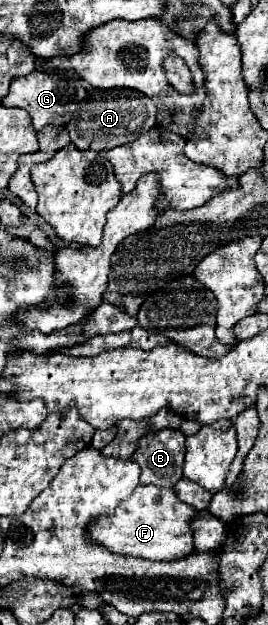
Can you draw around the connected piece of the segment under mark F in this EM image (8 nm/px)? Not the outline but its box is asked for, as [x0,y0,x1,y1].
[88,485,194,561]

